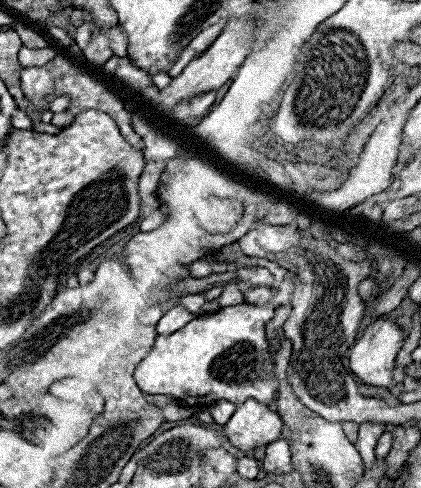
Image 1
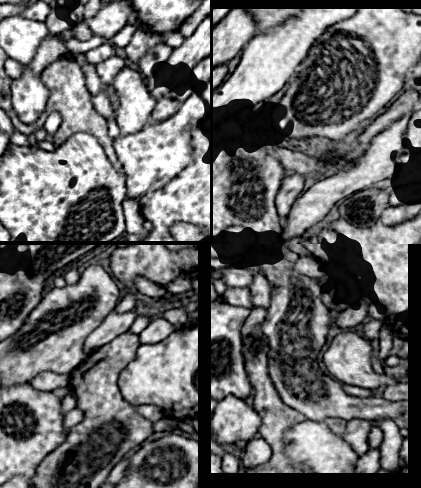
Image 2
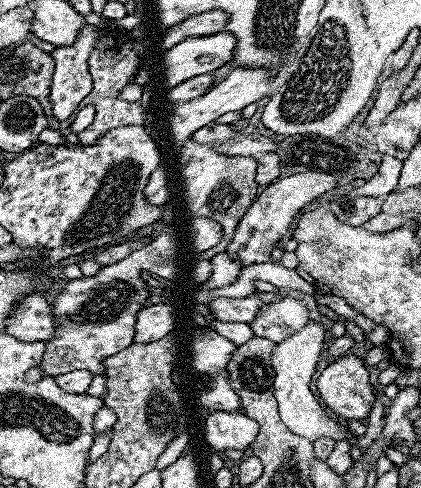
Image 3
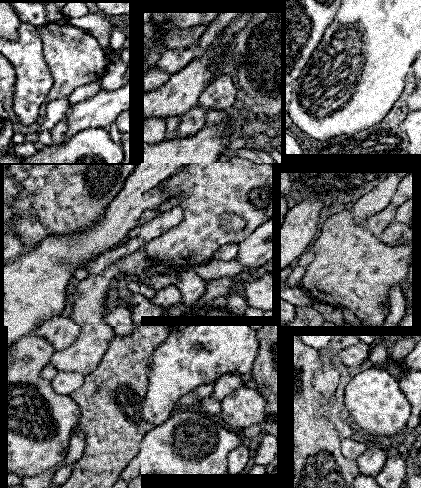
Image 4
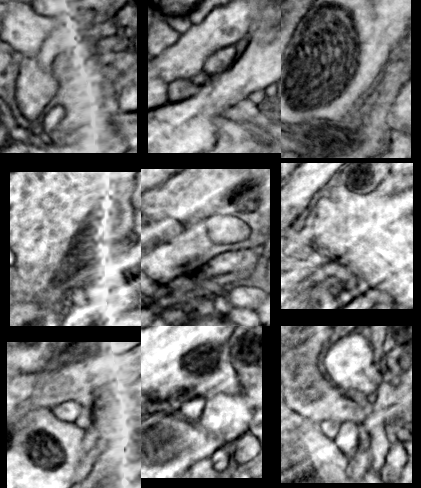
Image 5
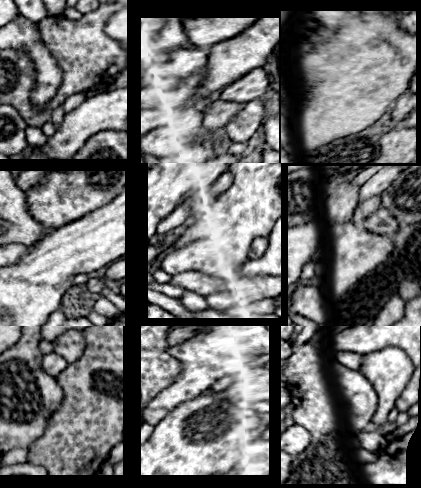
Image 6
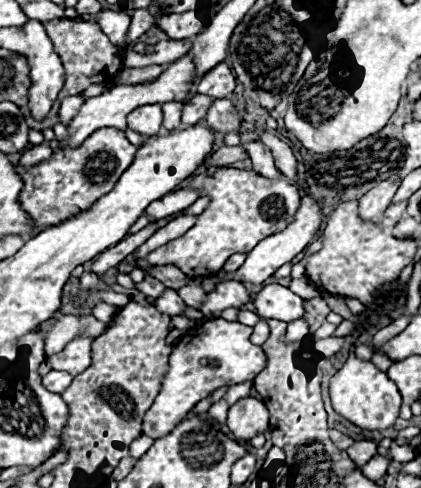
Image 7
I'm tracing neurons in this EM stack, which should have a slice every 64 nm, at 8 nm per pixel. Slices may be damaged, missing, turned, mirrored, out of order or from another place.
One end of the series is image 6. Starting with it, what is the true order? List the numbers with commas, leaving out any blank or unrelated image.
6, 7, 4, 3, 5, 2, 1

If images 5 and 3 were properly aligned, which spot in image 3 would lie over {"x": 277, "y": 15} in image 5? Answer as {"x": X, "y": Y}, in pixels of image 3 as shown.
{"x": 269, "y": 41}

